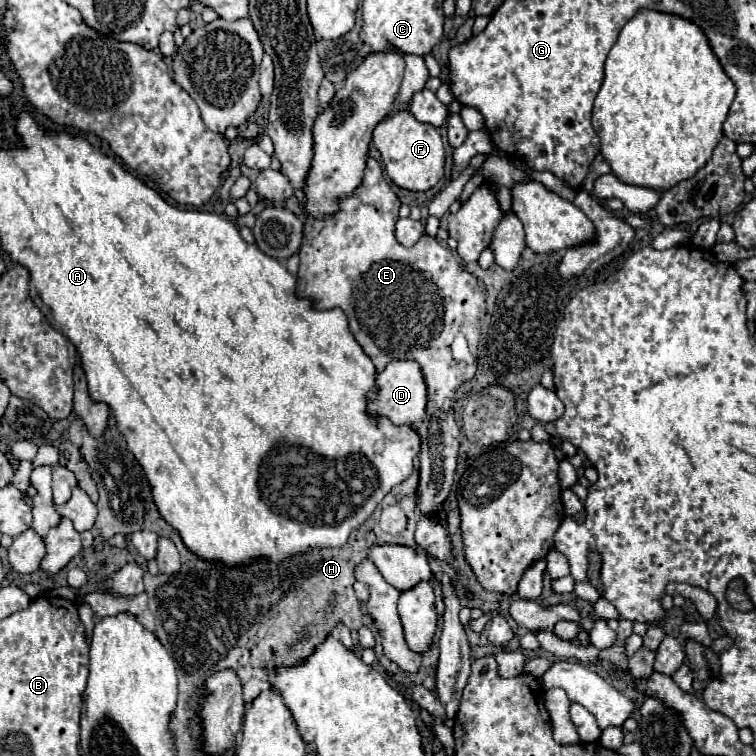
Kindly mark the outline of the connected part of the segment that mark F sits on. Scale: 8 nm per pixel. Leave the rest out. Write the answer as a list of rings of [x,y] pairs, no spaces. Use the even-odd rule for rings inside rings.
[[[400,111],[392,117],[380,121],[374,129],[374,145],[382,155],[384,169],[394,185],[408,191],[428,191],[444,175],[446,151],[440,133],[428,125],[414,119],[410,111]]]

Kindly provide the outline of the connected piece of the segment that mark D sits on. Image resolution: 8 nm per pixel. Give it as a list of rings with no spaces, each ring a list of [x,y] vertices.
[[[390,361],[382,373],[376,375],[376,389],[368,393],[368,413],[376,417],[388,417],[394,425],[416,425],[426,415],[426,383],[416,361]]]

